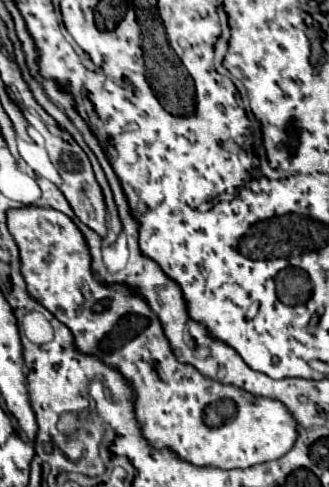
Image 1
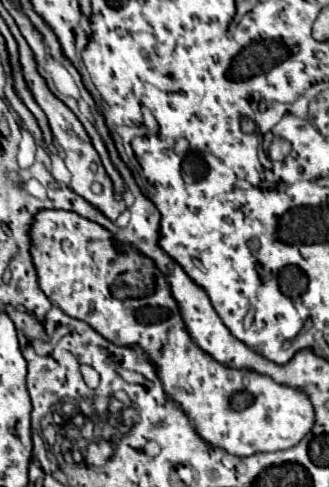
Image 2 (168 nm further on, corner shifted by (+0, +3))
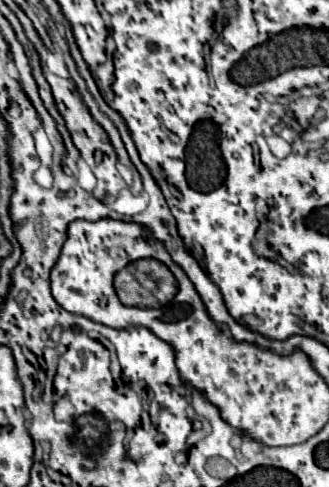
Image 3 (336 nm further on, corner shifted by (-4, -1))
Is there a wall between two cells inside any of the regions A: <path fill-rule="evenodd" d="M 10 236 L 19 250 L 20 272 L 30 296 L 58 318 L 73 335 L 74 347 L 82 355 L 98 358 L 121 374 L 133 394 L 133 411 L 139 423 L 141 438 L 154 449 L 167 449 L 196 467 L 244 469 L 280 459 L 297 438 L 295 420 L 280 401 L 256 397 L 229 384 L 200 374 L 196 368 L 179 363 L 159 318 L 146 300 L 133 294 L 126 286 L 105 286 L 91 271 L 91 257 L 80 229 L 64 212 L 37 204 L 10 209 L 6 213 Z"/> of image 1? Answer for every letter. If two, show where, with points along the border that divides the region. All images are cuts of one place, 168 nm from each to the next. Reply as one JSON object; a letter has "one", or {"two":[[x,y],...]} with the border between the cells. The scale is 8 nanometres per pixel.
{"A":"one"}

